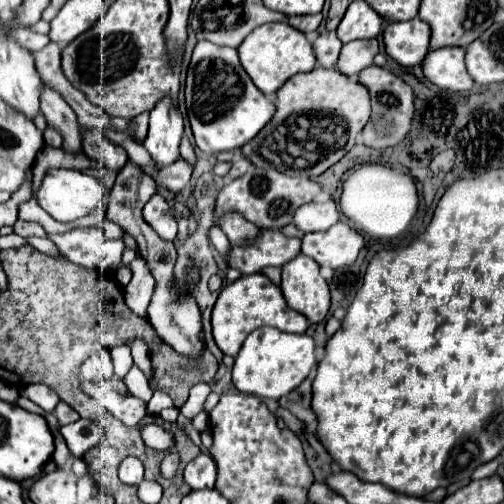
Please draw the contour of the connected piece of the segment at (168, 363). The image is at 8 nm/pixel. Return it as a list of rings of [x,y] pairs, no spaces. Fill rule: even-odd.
[[[159,342],[155,354],[151,354],[151,362],[155,368],[153,388],[167,392],[175,408],[187,402],[191,386],[197,382],[211,382],[217,372],[217,360],[209,350],[205,350],[199,360],[185,360],[185,356],[177,356],[177,352],[163,342]]]

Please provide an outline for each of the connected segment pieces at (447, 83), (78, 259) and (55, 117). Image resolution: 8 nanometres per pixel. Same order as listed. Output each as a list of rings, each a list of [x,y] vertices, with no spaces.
[[[439,48],[427,52],[427,56],[421,62],[425,78],[451,92],[465,92],[471,90],[475,82],[471,82],[471,76],[465,68],[465,50],[463,48]]]
[[[75,228],[57,236],[49,234],[49,238],[59,246],[67,260],[99,272],[117,270],[125,250],[123,240],[109,240],[105,234],[97,234],[95,228]]]
[[[43,86],[41,110],[47,120],[47,126],[55,128],[63,136],[63,150],[69,154],[81,152],[81,132],[75,112],[67,106],[67,102],[59,96],[59,92],[51,92],[51,88]]]

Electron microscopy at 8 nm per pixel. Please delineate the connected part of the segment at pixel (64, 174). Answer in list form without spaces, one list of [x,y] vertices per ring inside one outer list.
[[[51,168],[45,172],[45,176],[41,180],[35,200],[55,220],[71,222],[71,220],[77,220],[77,218],[93,212],[97,208],[97,204],[101,204],[105,200],[105,194],[107,194],[107,190],[93,176],[87,176],[87,174],[83,174],[79,170],[71,170],[71,168]]]

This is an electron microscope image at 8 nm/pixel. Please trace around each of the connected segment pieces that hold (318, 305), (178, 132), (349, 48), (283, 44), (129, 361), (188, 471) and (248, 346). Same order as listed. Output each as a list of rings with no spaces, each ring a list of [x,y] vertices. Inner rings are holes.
[[[299,254],[291,264],[285,264],[281,290],[287,306],[303,314],[311,324],[325,320],[331,306],[331,294],[315,260]]]
[[[163,98],[153,110],[149,120],[149,134],[143,142],[151,154],[155,166],[163,168],[179,160],[179,144],[183,138],[183,116],[171,104],[169,98]]]
[[[376,39],[349,42],[341,48],[335,68],[339,68],[339,72],[345,76],[357,76],[363,68],[373,64],[373,56],[377,52],[379,46]]]
[[[271,22],[251,30],[237,50],[245,72],[265,96],[273,96],[273,92],[277,92],[279,86],[287,82],[287,78],[299,72],[311,72],[317,66],[313,48],[305,34],[291,28],[287,22]]]
[[[115,346],[111,348],[111,358],[113,358],[113,366],[115,366],[115,374],[119,378],[123,378],[127,374],[127,370],[133,366],[133,358],[127,346]]]
[[[199,454],[195,460],[191,460],[185,468],[185,482],[193,488],[193,490],[201,490],[201,488],[213,488],[215,486],[215,476],[217,476],[217,468],[211,456],[207,454]]]
[[[261,326],[253,330],[245,344],[241,346],[239,354],[235,356],[233,364],[233,384],[243,394],[253,394],[259,398],[275,398],[289,394],[297,388],[317,364],[315,358],[315,342],[307,334],[287,334],[269,326]]]

